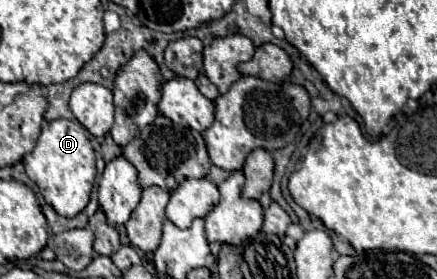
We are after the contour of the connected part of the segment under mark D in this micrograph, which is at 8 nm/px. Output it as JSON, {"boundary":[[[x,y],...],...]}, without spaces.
{"boundary":[[[56,119],[46,123],[34,151],[28,153],[22,163],[26,175],[38,185],[46,203],[52,205],[62,217],[74,217],[88,205],[96,177],[96,163],[88,131],[78,121]]]}

